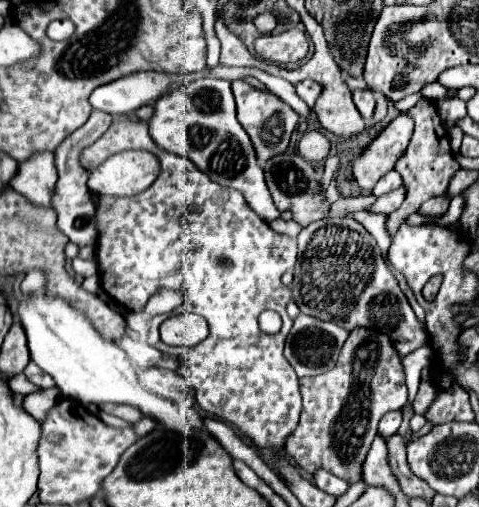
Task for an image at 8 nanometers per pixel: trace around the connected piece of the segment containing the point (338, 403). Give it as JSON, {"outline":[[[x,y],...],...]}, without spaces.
{"outline":[[[355,328],[341,350],[337,366],[327,374],[301,378],[299,386],[303,412],[299,428],[295,428],[295,436],[287,440],[285,450],[311,474],[325,468],[349,484],[361,480],[361,464],[377,436],[379,420],[383,414],[401,410],[407,404],[403,364],[389,336]]]}

